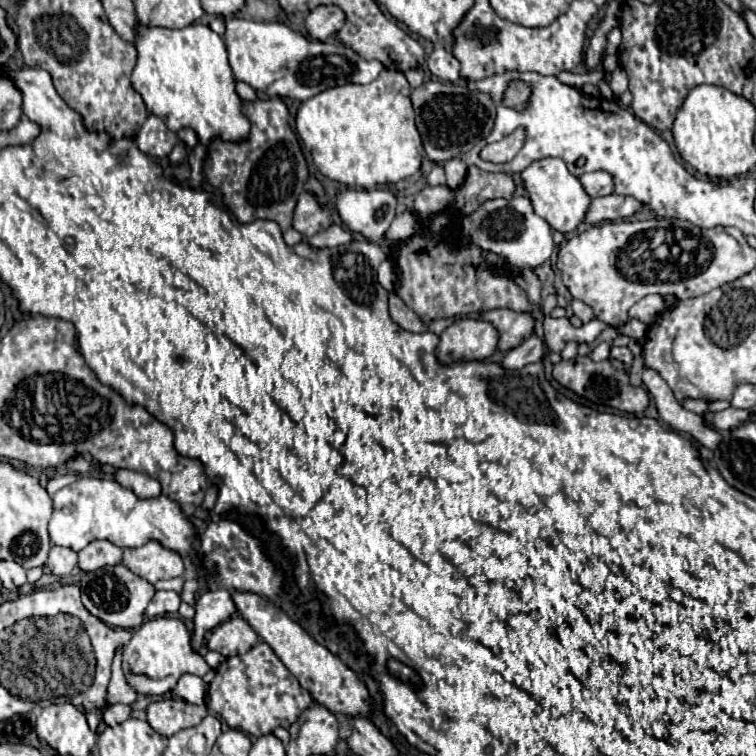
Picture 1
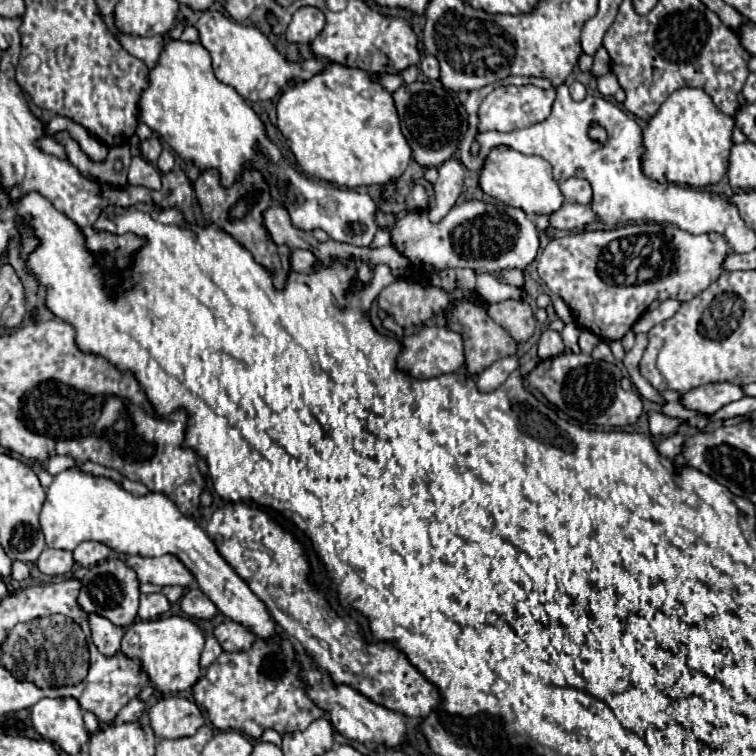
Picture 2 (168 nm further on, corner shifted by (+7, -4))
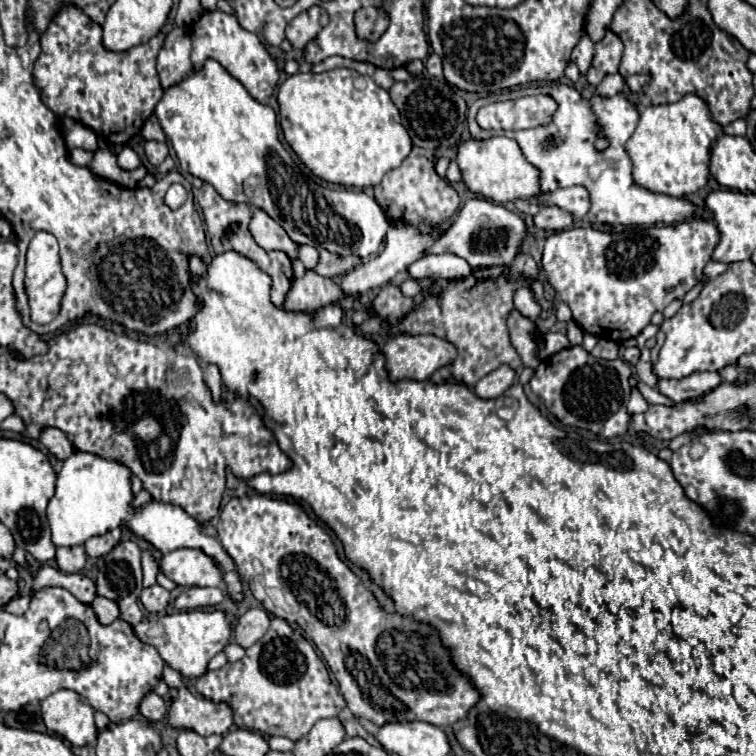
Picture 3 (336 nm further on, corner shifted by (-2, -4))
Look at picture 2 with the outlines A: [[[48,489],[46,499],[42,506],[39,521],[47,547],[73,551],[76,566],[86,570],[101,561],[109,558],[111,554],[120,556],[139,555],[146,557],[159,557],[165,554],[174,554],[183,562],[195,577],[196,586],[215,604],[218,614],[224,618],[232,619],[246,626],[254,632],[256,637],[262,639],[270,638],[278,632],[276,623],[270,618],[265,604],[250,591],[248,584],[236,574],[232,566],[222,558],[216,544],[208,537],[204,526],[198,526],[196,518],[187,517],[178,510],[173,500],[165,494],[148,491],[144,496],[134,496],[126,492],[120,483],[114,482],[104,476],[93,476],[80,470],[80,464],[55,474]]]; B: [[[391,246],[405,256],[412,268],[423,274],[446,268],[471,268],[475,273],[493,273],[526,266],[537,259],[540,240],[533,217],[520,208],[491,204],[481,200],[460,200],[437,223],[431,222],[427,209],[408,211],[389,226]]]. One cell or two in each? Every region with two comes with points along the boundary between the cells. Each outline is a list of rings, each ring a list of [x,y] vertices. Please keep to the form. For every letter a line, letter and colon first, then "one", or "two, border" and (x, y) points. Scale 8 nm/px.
A: two, border (73, 551), (82, 541), (92, 539), (104, 543), (114, 553)
B: one

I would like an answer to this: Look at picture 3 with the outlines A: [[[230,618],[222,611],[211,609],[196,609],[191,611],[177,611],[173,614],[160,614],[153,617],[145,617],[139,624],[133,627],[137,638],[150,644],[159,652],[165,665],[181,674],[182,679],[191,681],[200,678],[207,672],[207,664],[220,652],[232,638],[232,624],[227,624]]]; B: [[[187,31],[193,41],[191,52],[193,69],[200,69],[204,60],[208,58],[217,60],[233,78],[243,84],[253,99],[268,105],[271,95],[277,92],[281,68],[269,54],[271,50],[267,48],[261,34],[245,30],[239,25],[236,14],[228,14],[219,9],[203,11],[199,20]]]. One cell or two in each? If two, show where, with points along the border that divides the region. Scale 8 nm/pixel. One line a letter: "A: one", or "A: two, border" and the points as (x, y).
A: one
B: one

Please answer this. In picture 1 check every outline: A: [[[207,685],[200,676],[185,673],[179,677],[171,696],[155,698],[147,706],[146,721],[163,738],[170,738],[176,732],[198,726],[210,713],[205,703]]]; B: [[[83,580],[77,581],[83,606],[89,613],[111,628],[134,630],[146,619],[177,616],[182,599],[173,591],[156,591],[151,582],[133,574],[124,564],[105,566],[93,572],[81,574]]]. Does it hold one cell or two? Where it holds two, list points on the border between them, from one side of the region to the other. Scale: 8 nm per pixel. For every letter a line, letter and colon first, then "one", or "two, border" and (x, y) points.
A: two, border (171, 696), (175, 695), (195, 704), (203, 703)
B: two, border (155, 590), (145, 608), (145, 615), (147, 617)

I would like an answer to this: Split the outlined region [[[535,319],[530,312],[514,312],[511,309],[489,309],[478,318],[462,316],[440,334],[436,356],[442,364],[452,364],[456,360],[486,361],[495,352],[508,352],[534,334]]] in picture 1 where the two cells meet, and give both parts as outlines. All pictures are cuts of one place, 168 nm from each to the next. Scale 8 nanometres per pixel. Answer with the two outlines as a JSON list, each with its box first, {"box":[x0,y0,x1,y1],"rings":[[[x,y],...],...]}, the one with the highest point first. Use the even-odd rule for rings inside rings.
[{"box":[479,309,535,352],"rings":[[[489,309],[487,312],[480,313],[479,317],[495,325],[497,328],[499,332],[498,350],[502,352],[513,350],[513,348],[534,334],[533,328],[535,328],[535,319],[530,312],[514,312],[514,310],[511,309]]]},{"box":[436,316,499,364],"rings":[[[462,316],[440,334],[436,356],[442,364],[456,360],[486,361],[498,351],[499,332],[486,320]]]}]

